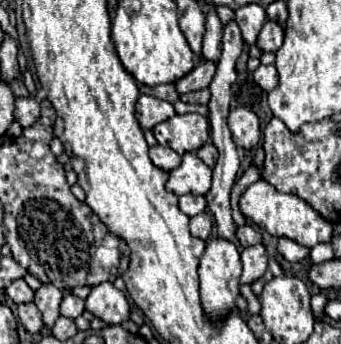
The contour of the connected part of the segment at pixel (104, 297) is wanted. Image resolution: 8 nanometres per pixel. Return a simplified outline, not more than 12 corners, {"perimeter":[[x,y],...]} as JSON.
{"perimeter":[[113,283],[91,287],[85,309],[109,325],[129,319]]}

